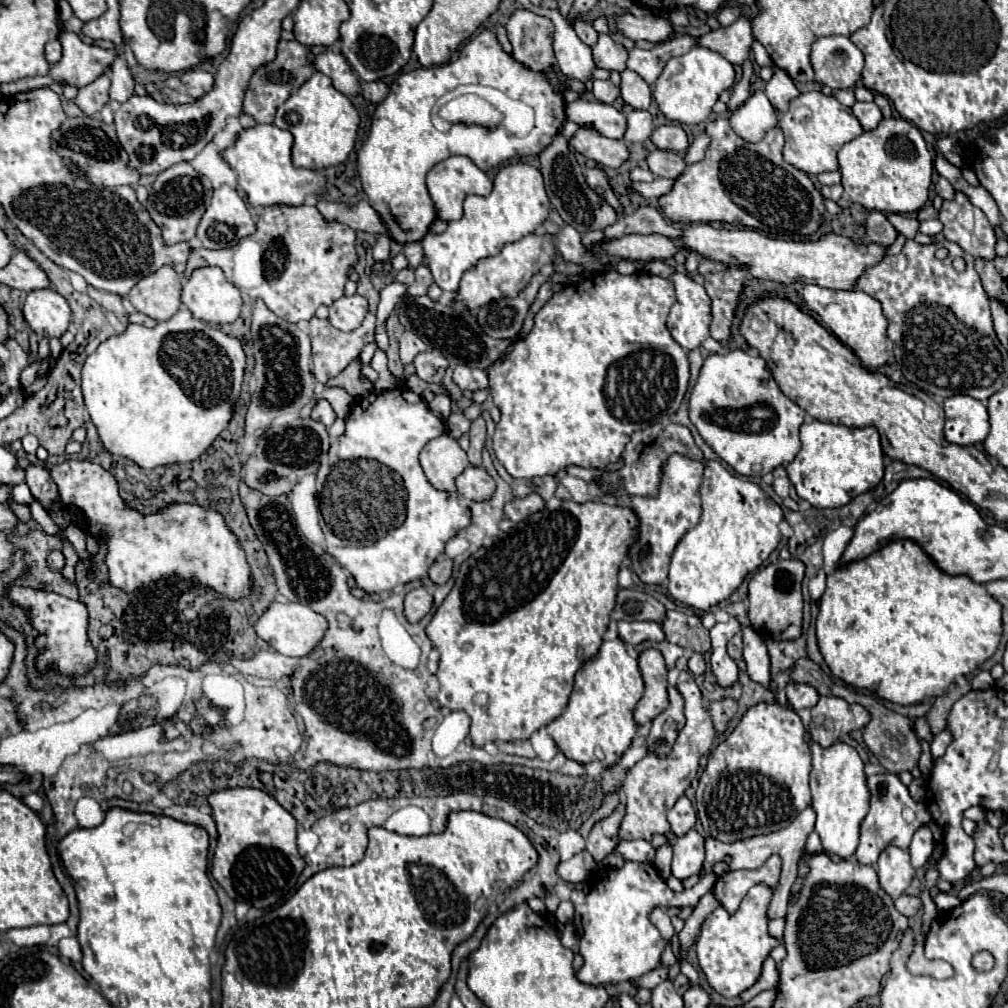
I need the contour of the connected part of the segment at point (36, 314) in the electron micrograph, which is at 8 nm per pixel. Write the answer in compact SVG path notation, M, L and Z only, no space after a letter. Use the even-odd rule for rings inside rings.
M32 290L22 312L30 328L44 338L62 338L72 318L66 298L56 290Z

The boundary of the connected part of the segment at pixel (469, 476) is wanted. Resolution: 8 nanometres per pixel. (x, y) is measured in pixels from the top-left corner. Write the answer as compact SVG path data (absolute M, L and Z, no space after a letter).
M468 466L456 478L456 486L458 486L460 496L474 500L474 502L490 500L496 490L496 482L488 476L488 472L484 468L474 468L474 466Z

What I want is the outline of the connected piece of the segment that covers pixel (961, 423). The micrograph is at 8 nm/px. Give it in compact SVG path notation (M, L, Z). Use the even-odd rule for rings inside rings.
M956 394L944 400L944 412L944 436L950 444L968 446L978 444L986 438L990 424L986 406L980 400L966 394Z

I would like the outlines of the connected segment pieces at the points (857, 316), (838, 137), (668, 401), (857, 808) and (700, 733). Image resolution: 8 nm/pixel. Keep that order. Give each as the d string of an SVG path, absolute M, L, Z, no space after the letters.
M806 284L802 288L802 300L810 308L810 312L818 314L822 324L860 358L862 366L866 366L868 370L876 370L882 364L886 364L888 360L888 348L886 348L888 320L882 314L882 306L876 298L860 290L846 292L846 290L828 290L828 288L820 288L814 284Z
M804 92L794 98L788 112L780 118L780 128L786 138L784 160L806 174L838 170L838 150L864 132L850 108L842 106L834 96L826 96L822 92Z
M614 270L598 272L586 280L580 280L576 284L568 284L560 294L554 294L536 314L534 328L530 334L522 340L518 340L516 348L506 356L506 360L494 368L488 370L490 388L492 388L492 400L500 408L502 418L496 424L496 432L492 436L492 448L496 452L496 458L500 464L508 470L514 478L534 478L534 476L554 476L560 470L566 470L568 466L582 466L582 468L604 468L612 462L620 460L620 454L624 452L624 446L630 442L630 436L638 430L644 430L652 424L666 424L670 422L670 416L678 410L678 406L684 400L684 394L688 390L688 352L670 336L666 328L666 318L676 302L674 284L666 278L652 276L648 272L634 272L634 274L618 274Z
M808 736L808 744L812 748L812 772L810 772L812 806L818 814L816 832L820 834L824 852L836 854L846 860L858 848L860 824L868 814L870 792L866 786L864 764L862 764L858 752L844 742L836 742L828 748L822 748Z
M688 670L680 672L678 690L682 692L682 696L686 700L686 706L684 706L686 724L678 732L678 738L674 740L672 750L664 758L650 754L646 758L642 758L634 768L630 768L626 782L624 782L624 788L622 788L626 794L626 816L624 816L622 826L620 826L620 838L622 840L638 840L638 838L652 840L654 834L668 834L670 832L670 824L666 820L666 814L676 804L676 800L680 796L684 796L686 788L696 778L702 754L708 754L708 750L714 744L716 730L712 724L712 716L706 710L706 706L702 704L702 692L696 686L694 676Z

